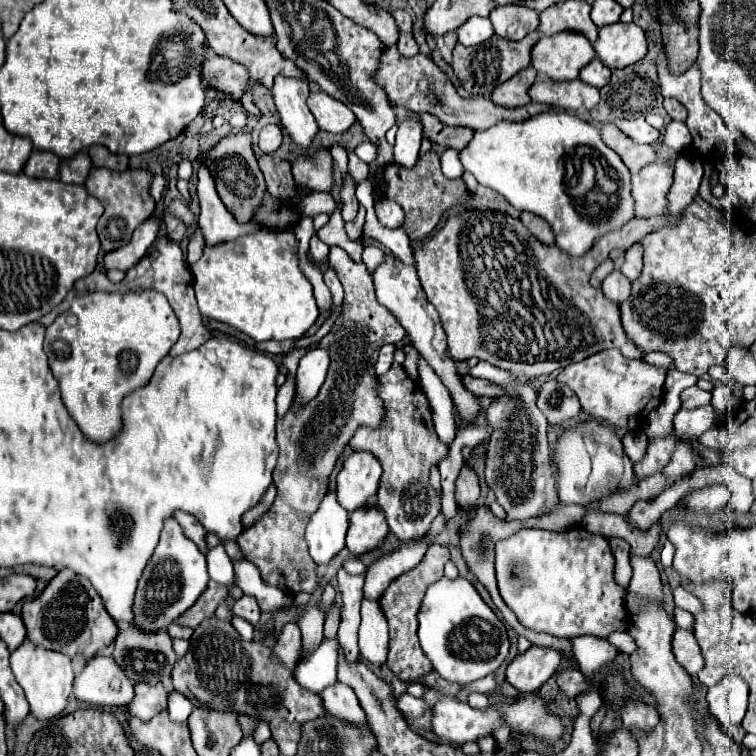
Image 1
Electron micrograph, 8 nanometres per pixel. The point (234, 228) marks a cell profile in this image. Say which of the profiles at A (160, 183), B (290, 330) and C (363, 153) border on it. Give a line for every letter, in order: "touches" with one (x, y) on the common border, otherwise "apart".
A: apart
B: touches (231, 240)
C: apart

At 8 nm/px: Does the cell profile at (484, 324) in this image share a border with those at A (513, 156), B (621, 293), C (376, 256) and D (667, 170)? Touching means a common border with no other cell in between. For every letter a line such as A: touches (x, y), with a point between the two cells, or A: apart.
A: touches (594, 243)
B: touches (607, 298)
C: apart
D: touches (651, 215)

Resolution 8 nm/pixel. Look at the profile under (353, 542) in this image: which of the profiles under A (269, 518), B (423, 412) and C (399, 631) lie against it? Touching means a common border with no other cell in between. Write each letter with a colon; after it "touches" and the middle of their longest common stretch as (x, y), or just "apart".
A: apart
B: touches (383, 515)
C: apart

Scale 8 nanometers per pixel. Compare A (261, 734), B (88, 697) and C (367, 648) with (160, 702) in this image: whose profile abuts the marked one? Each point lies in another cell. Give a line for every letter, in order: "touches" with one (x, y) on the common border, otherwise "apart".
A: apart
B: touches (133, 696)
C: apart

